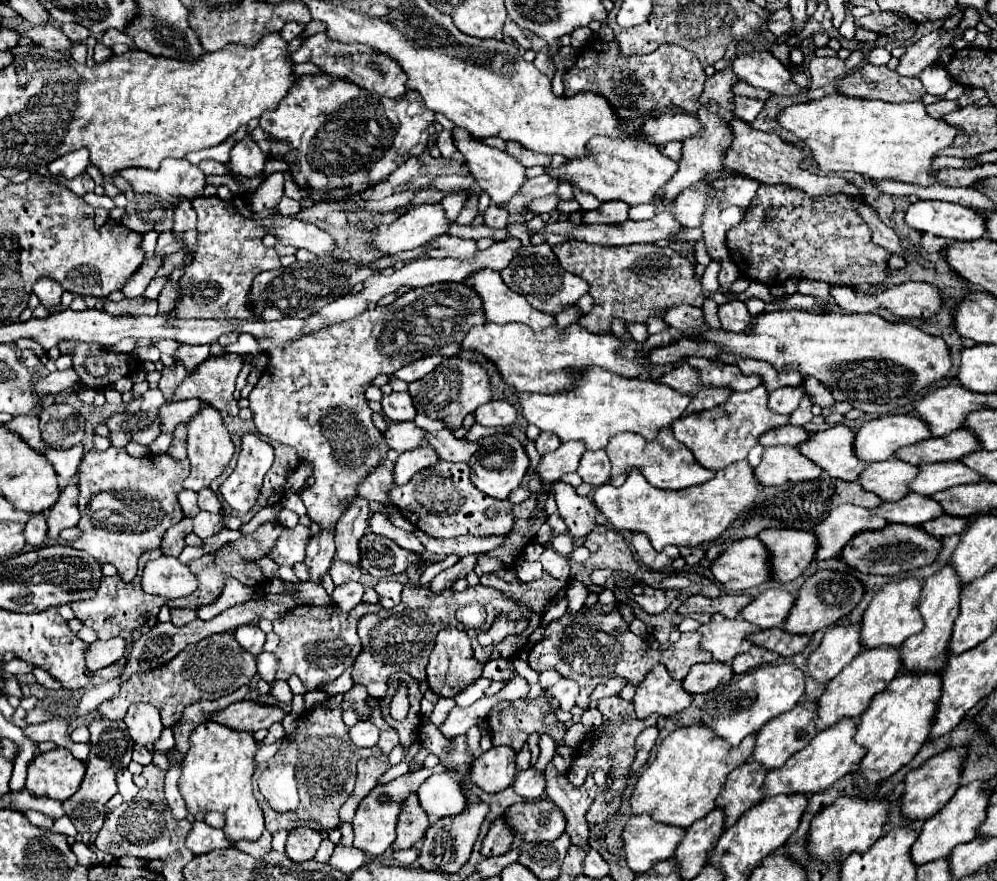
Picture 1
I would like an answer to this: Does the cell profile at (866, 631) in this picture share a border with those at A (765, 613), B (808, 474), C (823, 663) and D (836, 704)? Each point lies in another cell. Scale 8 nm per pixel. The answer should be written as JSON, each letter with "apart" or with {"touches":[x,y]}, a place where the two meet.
{"A":"apart","B":"apart","C":{"touches":[859,636]},"D":{"touches":[880,647]}}

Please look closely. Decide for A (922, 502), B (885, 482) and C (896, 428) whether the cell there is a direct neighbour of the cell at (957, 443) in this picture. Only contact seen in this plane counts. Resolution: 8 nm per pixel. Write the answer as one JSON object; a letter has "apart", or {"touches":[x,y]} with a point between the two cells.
{"A":"apart","B":{"touches":[907,461]},"C":{"touches":[912,444]}}

